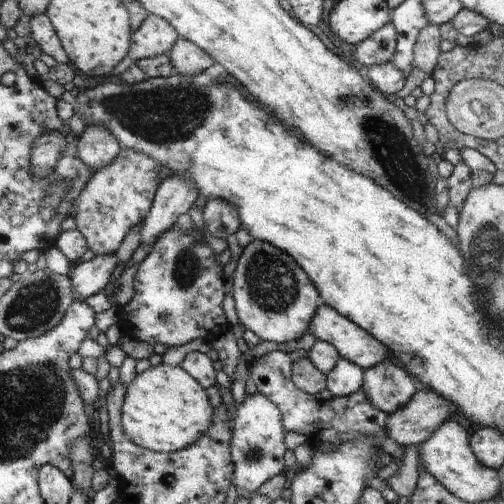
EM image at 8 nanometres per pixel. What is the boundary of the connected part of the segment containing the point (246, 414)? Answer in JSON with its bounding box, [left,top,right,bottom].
[231,392,285,496]

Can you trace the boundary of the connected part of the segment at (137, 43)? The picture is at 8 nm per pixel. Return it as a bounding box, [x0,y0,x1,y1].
[130,15,180,62]

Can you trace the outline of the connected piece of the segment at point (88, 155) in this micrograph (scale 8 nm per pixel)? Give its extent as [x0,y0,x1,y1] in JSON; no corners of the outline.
[78,124,123,172]

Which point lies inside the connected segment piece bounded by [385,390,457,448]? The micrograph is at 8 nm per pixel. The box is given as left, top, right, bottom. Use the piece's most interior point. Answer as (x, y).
(411, 424)

